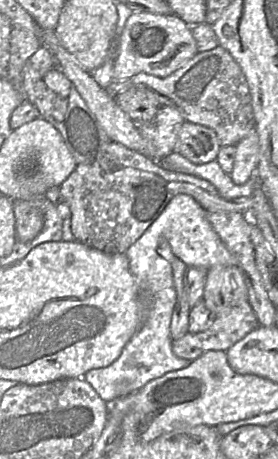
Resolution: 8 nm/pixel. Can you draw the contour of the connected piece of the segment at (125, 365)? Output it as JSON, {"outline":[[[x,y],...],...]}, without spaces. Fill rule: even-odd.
{"outline":[[[179,193],[143,235],[126,251],[129,268],[141,292],[144,305],[143,322],[124,347],[121,355],[109,366],[92,369],[83,379],[107,403],[132,394],[145,384],[168,372],[183,369],[191,361],[177,357],[172,351],[170,323],[177,295],[184,288],[184,275],[189,267],[208,270],[216,265],[238,266],[207,219],[208,212],[191,196]]]}

